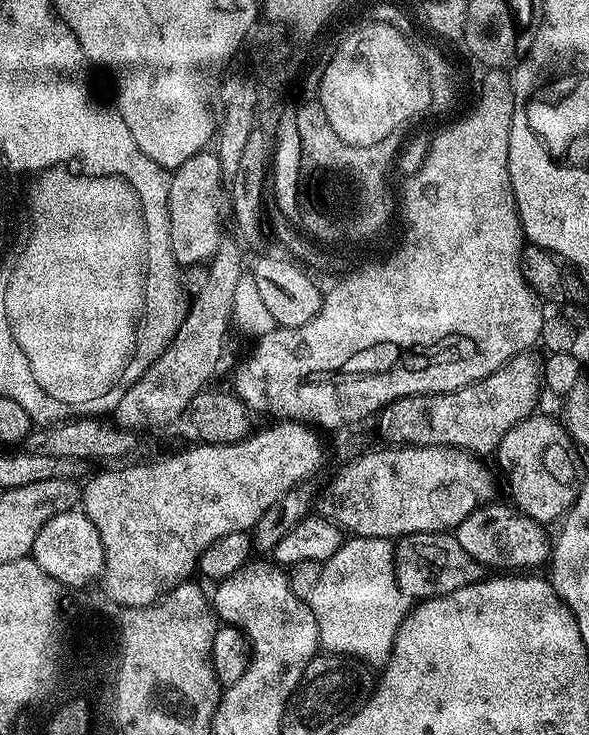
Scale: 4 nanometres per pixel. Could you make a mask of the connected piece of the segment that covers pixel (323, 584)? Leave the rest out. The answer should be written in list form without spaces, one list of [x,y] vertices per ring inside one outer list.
[[[353,535],[329,560],[323,561],[314,594],[307,601],[318,622],[320,648],[325,653],[340,658],[353,656],[373,664],[376,670],[388,663],[394,638],[406,615],[406,599],[393,572],[393,549],[389,537]]]

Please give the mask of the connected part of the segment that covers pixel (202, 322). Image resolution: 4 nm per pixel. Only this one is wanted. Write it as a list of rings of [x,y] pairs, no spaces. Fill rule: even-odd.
[[[228,236],[221,237],[218,250],[215,251],[214,255],[208,262],[208,268],[210,274],[209,281],[207,281],[207,283],[203,284],[195,291],[196,296],[195,298],[192,298],[191,304],[189,305],[188,313],[187,315],[184,316],[182,326],[180,326],[179,330],[176,331],[175,338],[168,345],[166,351],[164,351],[162,355],[160,355],[158,359],[156,359],[154,363],[152,363],[151,366],[148,367],[143,372],[143,374],[140,375],[139,379],[137,379],[135,383],[131,385],[131,387],[126,389],[126,391],[123,394],[123,397],[116,403],[115,407],[113,408],[112,420],[116,427],[121,428],[124,431],[138,432],[138,430],[150,430],[152,428],[162,428],[176,421],[179,417],[181,419],[187,413],[188,407],[189,405],[192,404],[193,398],[196,397],[197,393],[203,391],[203,388],[205,387],[204,382],[208,381],[213,376],[218,366],[218,362],[222,356],[222,352],[224,350],[224,340],[226,338],[228,324],[230,328],[230,323],[232,320],[232,308],[234,301],[236,301],[238,282],[241,281],[241,278],[246,270],[246,264],[244,268],[244,256],[242,254],[242,250],[239,244],[234,239],[228,238]]]

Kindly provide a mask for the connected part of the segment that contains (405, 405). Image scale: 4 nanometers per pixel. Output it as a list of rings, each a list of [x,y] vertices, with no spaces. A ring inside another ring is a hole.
[[[531,351],[519,352],[510,358],[501,368],[494,370],[486,378],[475,380],[457,392],[430,392],[427,396],[403,396],[392,404],[387,404],[379,413],[380,432],[392,446],[441,446],[450,444],[454,448],[466,448],[472,452],[490,452],[499,449],[502,438],[518,422],[537,411],[536,403],[542,393],[542,364],[532,357]]]

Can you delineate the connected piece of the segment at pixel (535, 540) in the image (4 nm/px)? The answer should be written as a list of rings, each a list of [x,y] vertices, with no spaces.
[[[505,504],[477,506],[455,528],[454,535],[462,544],[462,549],[488,570],[536,570],[539,569],[536,568],[539,564],[547,565],[554,547],[550,536],[548,540],[547,530],[544,529],[547,527],[541,521]]]

